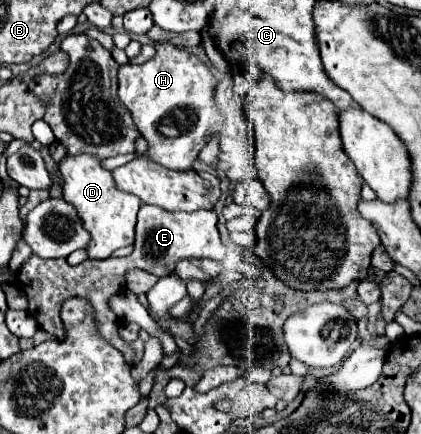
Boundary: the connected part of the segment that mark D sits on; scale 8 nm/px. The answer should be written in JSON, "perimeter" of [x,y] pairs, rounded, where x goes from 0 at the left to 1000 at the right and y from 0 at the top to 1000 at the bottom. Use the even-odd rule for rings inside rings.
{"perimeter":[[[209,357],[152,362],[143,371],[143,399],[152,412],[152,431],[147,431],[152,463],[181,477],[200,528],[219,546],[204,569],[214,597],[252,597],[276,574],[318,560],[318,523],[323,523],[323,491],[333,482],[333,459],[276,440],[266,399],[242,389],[238,366]]]}

